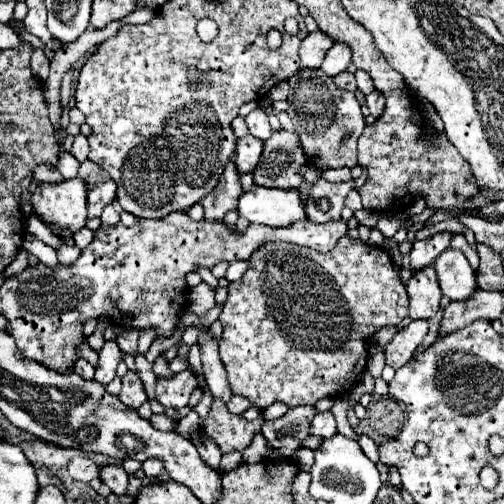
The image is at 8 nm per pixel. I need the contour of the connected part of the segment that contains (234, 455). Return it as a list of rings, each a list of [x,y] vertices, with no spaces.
[[[231,452],[228,454],[224,454],[221,458],[221,462],[218,472],[227,472],[229,470],[233,470],[239,466],[243,462],[242,453],[241,452]]]

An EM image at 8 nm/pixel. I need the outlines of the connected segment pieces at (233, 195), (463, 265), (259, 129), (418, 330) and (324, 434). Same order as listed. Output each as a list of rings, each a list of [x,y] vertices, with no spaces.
[[[233,158],[225,166],[225,172],[221,174],[221,180],[213,192],[209,192],[201,204],[205,208],[205,220],[223,220],[223,216],[229,210],[237,208],[237,196],[241,194],[241,184],[239,184],[239,172],[233,164]]]
[[[447,248],[445,252],[441,252],[441,256],[435,260],[433,266],[437,270],[441,292],[451,302],[467,300],[477,292],[475,272],[461,250]]]
[[[253,110],[251,114],[247,114],[245,116],[245,122],[247,122],[247,126],[249,126],[249,132],[255,136],[255,138],[259,138],[259,140],[267,140],[269,136],[271,136],[271,124],[269,124],[269,120],[267,120],[267,114],[263,112],[263,110]]]
[[[411,320],[403,326],[395,338],[385,346],[385,362],[393,368],[401,368],[411,360],[415,348],[423,342],[429,330],[429,320]]]
[[[319,412],[313,418],[309,432],[315,434],[315,436],[321,436],[321,438],[333,438],[337,434],[337,424],[335,424],[333,414],[331,412]]]

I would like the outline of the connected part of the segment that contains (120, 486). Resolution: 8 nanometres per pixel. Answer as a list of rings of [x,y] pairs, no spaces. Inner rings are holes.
[[[103,466],[99,478],[103,480],[103,484],[107,484],[111,488],[113,494],[117,496],[125,496],[127,486],[129,486],[129,476],[121,466]]]

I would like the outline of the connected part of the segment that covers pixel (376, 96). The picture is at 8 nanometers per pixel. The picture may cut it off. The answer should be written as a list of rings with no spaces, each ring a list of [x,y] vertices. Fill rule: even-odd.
[[[373,90],[369,96],[367,96],[367,108],[371,112],[371,116],[379,118],[383,114],[383,108],[385,108],[385,96],[377,90]]]

